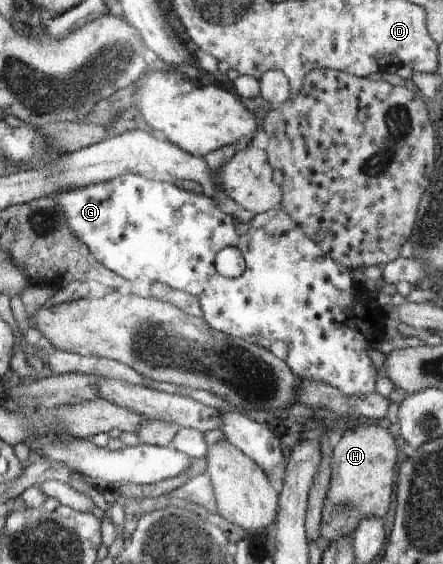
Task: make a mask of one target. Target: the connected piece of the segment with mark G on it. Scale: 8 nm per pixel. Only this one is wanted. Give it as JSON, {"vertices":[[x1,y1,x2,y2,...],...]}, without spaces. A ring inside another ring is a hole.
{"vertices":[[128,173,117,176,108,182,97,182,87,184,83,187,66,189,60,191,55,198,60,206,60,210,66,217,70,230,89,248,89,251,96,257,96,260,103,264,107,269,119,274,126,280,132,282,164,282,173,289,178,289,199,300,199,305,202,311,202,318,207,322,208,326,223,332,235,339,245,339,251,336,264,336,272,343,276,340,282,340,288,344,288,355,285,363,290,367,290,370,300,379,326,383,341,390,346,396,361,395,375,390,374,383,376,382,378,370,374,367,374,363,368,357,366,347,374,345,384,339,386,323,388,318,378,305,375,295,368,293,360,288,361,285,356,284,352,280,351,268,343,267,336,264,303,230,302,227,280,206,268,209,266,212,258,213,253,216,249,222,250,228,245,235,238,235,234,226,236,220,233,215,226,214,220,211,216,199,211,199,209,196,196,194,192,191,181,189,172,183,165,183,156,179,149,179,139,174],[224,247,236,247,244,255,246,270,239,276,226,279,215,269,215,256]]}

